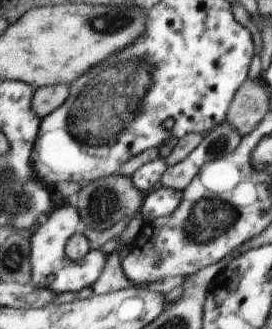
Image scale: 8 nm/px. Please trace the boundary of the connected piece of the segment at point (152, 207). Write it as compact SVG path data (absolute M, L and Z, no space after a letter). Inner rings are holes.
M159 187L148 192L143 204L141 217L145 221L154 223L157 219L168 216L179 207L183 191L171 187Z

